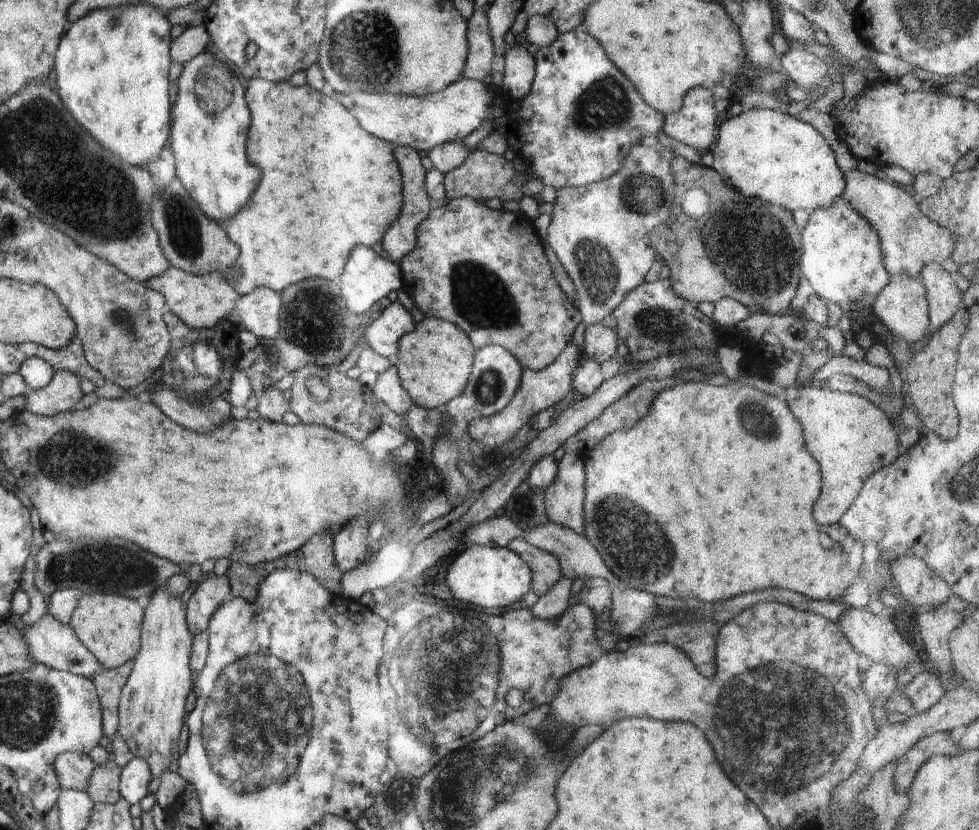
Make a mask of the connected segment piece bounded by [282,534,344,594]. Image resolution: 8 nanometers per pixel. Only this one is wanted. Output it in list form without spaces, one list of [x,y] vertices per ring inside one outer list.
[[[330,534],[312,536],[304,548],[292,552],[290,560],[282,560],[282,566],[290,562],[290,570],[312,574],[332,593],[342,594],[344,572],[335,564],[334,542]]]

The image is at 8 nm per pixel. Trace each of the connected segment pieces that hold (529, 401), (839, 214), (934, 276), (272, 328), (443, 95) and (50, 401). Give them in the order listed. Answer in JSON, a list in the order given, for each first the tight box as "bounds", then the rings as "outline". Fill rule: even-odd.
[{"bounds":[467,341,583,450],"outline":[[[572,341],[560,354],[556,360],[542,370],[528,370],[523,369],[522,380],[520,380],[520,388],[516,390],[514,398],[510,400],[510,404],[502,411],[492,414],[492,416],[484,416],[478,420],[472,420],[468,424],[467,432],[474,441],[484,442],[486,448],[490,450],[498,450],[500,444],[505,444],[516,434],[518,430],[530,422],[533,416],[540,414],[546,408],[552,408],[565,398],[566,394],[573,390],[572,379],[574,371],[578,368],[579,363],[582,361],[583,355],[576,344]]]},{"bounds":[801,196,891,312],"outline":[[[842,196],[828,208],[811,211],[805,226],[801,230],[804,252],[801,271],[810,282],[812,292],[825,301],[838,304],[843,312],[860,312],[862,306],[871,306],[891,279],[884,270],[884,255],[876,230]]]},{"bounds":[920,263,963,329],"outline":[[[938,263],[926,264],[920,272],[920,280],[927,292],[930,327],[939,329],[962,305],[963,293],[950,273]]]},{"bounds":[232,286,281,339],"outline":[[[260,286],[236,298],[232,317],[256,338],[274,339],[280,330],[281,293]]]},{"bounds":[352,77,508,155],"outline":[[[464,77],[449,84],[444,90],[426,96],[386,96],[385,93],[377,92],[366,96],[352,96],[352,100],[356,100],[356,120],[364,124],[364,132],[372,132],[372,136],[390,140],[398,146],[414,148],[421,155],[440,144],[464,141],[486,120],[492,120],[493,130],[497,130],[502,136],[508,136],[508,128],[504,128],[502,122],[502,102],[494,102],[486,85],[474,79]]]},{"bounds":[25,371,80,417],"outline":[[[55,371],[52,382],[40,390],[30,389],[27,393],[25,410],[34,414],[53,417],[54,414],[72,411],[80,401],[80,384],[75,373]]]}]

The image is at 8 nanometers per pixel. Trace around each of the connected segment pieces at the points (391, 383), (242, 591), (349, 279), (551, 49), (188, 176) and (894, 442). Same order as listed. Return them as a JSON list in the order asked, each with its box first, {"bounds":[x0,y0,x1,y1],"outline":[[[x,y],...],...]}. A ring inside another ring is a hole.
[{"bounds":[371,366,413,417],"outline":[[[395,366],[390,367],[386,372],[379,374],[376,385],[371,390],[378,396],[394,414],[404,417],[413,407],[413,400],[402,388],[400,377]]]},{"bounds":[228,562,278,600],"outline":[[[232,562],[228,570],[231,597],[242,597],[252,600],[256,596],[260,584],[270,573],[278,570],[278,564],[274,562],[274,570],[268,570],[266,566],[244,566],[238,562]]]},{"bounds":[339,246,403,316],"outline":[[[360,246],[360,248],[354,248],[354,252],[350,254],[344,274],[340,276],[339,288],[347,310],[360,316],[381,298],[387,297],[392,290],[397,292],[399,288],[403,288],[402,271],[399,263],[378,256],[372,248]]]},{"bounds":[506,26,664,190],"outline":[[[581,26],[570,32],[558,33],[558,36],[554,39],[552,44],[548,47],[538,49],[535,54],[535,76],[532,86],[530,86],[530,92],[524,100],[517,101],[506,101],[508,102],[508,116],[512,116],[513,119],[520,118],[520,134],[528,138],[528,144],[532,144],[532,160],[530,160],[530,168],[528,174],[524,174],[528,180],[530,179],[540,179],[544,186],[554,186],[556,190],[562,187],[577,187],[584,186],[590,183],[597,183],[601,180],[606,180],[610,176],[614,176],[616,172],[620,172],[621,164],[624,164],[624,160],[630,158],[629,152],[632,150],[633,146],[638,146],[641,144],[640,141],[646,136],[651,134],[662,136],[662,130],[664,128],[664,116],[660,114],[657,110],[654,110],[652,106],[648,106],[640,94],[636,92],[636,88],[628,82],[628,78],[612,64],[612,60],[608,60],[602,44],[594,38],[591,34],[585,31]]]},{"bounds":[170,52,260,222],"outline":[[[200,52],[183,66],[177,84],[177,100],[171,109],[170,150],[176,158],[176,176],[190,198],[210,220],[226,222],[244,208],[260,180],[260,168],[250,164],[244,150],[246,132],[250,126],[250,112],[244,102],[244,90],[238,76],[234,76],[234,68],[210,52]]]},{"bounds":[784,383,902,526],"outline":[[[819,383],[790,385],[784,400],[802,422],[804,444],[822,468],[824,488],[814,504],[814,520],[820,526],[839,523],[868,476],[892,464],[902,452],[897,429],[886,412],[864,396],[833,391]]]}]

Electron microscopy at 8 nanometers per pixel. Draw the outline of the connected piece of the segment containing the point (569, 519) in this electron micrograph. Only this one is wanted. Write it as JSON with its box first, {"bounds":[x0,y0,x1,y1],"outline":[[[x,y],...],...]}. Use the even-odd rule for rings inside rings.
{"bounds":[545,452,585,535],"outline":[[[561,452],[554,480],[545,488],[549,520],[584,535],[585,460],[576,453]]]}

